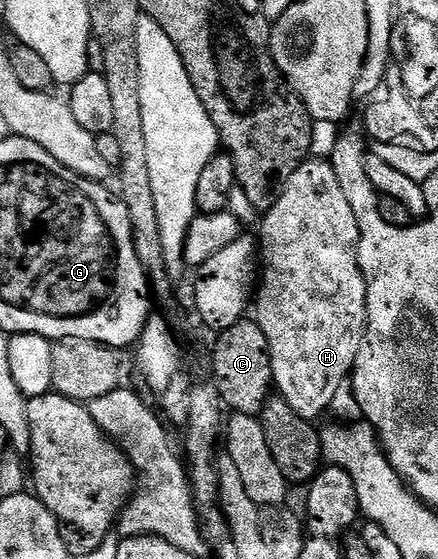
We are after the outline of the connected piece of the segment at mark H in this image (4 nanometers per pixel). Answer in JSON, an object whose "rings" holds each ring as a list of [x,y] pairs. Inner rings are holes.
{"rings":[[[315,158],[305,160],[294,170],[284,193],[269,212],[263,213],[262,220],[264,225],[258,231],[262,271],[254,292],[254,319],[262,334],[266,334],[275,391],[290,402],[302,418],[316,422],[351,377],[358,350],[362,350],[364,329],[368,326],[366,282],[358,262],[358,222],[354,210],[350,210],[350,202],[346,202],[346,194],[342,194],[342,182],[338,182],[332,163]]]}

